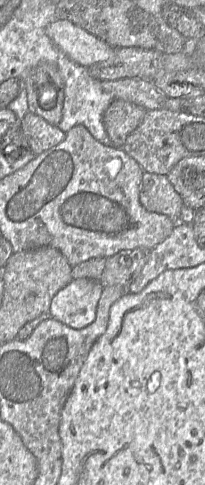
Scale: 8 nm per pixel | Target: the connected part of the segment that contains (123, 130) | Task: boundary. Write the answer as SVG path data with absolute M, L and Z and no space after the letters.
M113 99L103 115L106 133L115 148L123 148L127 137L140 125L146 109L134 103Z

